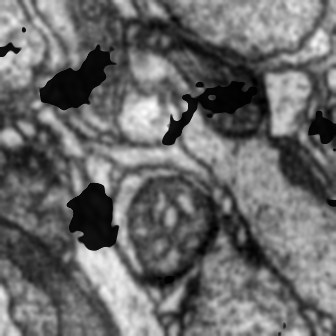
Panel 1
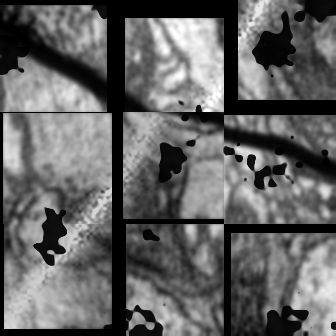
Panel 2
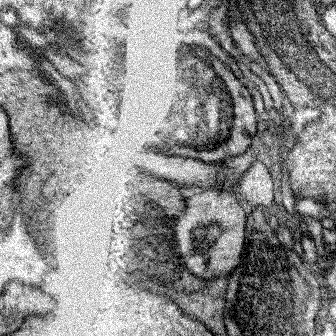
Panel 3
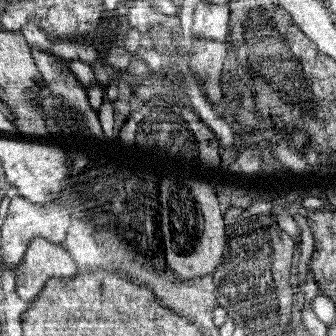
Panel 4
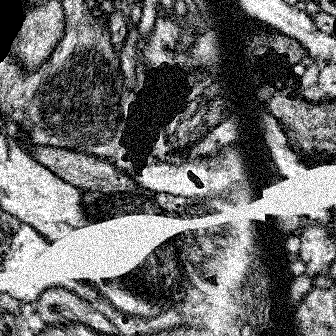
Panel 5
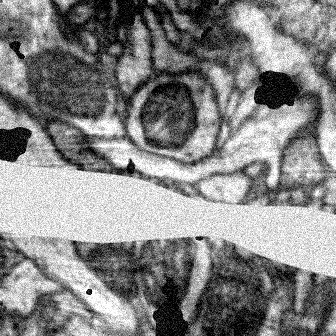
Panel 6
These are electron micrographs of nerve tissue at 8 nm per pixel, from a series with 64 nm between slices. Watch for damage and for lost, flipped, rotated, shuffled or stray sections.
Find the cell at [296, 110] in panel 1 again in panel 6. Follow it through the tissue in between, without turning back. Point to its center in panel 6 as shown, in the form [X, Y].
[26, 283]

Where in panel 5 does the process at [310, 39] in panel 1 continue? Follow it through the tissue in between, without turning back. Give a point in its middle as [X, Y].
[69, 305]

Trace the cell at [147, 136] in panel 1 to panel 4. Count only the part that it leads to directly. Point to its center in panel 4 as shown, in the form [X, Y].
[193, 225]

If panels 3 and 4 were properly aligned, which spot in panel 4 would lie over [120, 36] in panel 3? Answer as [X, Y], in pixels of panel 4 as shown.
[152, 83]

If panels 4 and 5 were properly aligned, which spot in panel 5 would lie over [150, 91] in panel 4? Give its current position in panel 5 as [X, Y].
[186, 50]

